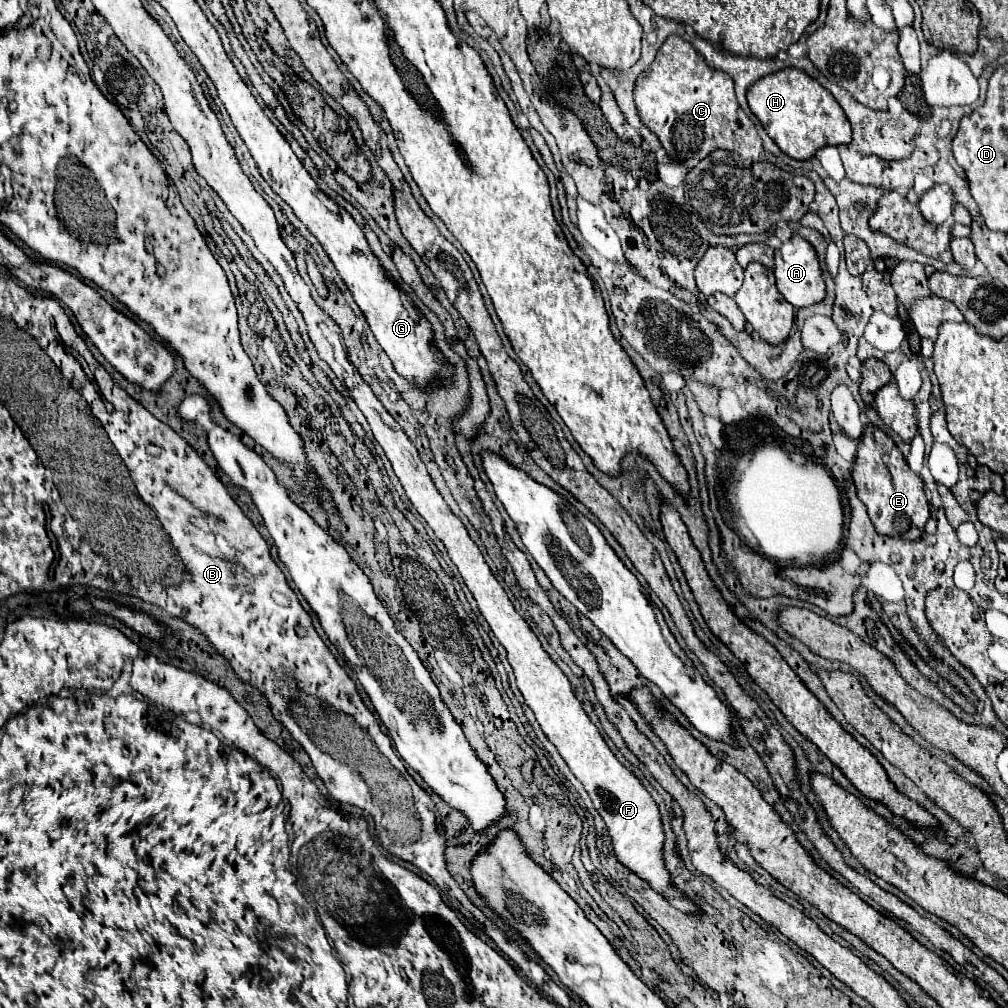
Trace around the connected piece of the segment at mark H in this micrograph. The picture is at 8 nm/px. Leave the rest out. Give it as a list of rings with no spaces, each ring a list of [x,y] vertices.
[[[786,68],[772,72],[760,78],[760,82],[752,84],[746,98],[752,114],[762,122],[768,136],[784,154],[794,160],[808,160],[826,144],[838,146],[850,142],[850,122],[840,104],[826,88],[822,88],[802,70]]]

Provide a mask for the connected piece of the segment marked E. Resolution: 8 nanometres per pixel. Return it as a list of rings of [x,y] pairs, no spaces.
[[[866,426],[864,438],[860,438],[858,442],[852,480],[856,484],[856,494],[868,508],[868,516],[878,534],[910,542],[920,540],[924,526],[930,518],[930,504],[924,494],[924,484],[908,468],[894,440],[876,426]]]

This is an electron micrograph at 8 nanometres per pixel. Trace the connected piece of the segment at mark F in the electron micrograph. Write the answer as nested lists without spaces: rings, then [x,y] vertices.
[[[378,404],[378,408],[360,408],[360,410],[366,416],[372,432],[374,432],[376,442],[382,446],[384,454],[388,456],[388,460],[394,468],[394,474],[398,476],[408,500],[412,502],[416,512],[428,522],[428,526],[434,530],[436,538],[442,540],[442,544],[446,546],[450,560],[456,564],[456,568],[462,574],[468,590],[472,592],[474,600],[478,602],[480,614],[486,618],[486,622],[492,628],[498,642],[506,648],[508,662],[514,668],[518,690],[522,692],[526,704],[534,712],[542,732],[558,748],[560,756],[566,760],[572,774],[584,784],[584,788],[590,794],[596,810],[604,818],[604,822],[608,826],[608,834],[612,838],[616,858],[626,868],[630,868],[634,874],[644,878],[656,892],[664,894],[670,900],[670,904],[674,904],[678,910],[698,914],[700,910],[690,900],[686,900],[680,890],[672,888],[670,874],[664,868],[664,862],[662,862],[664,832],[662,832],[658,804],[652,800],[652,796],[642,786],[642,782],[630,770],[626,770],[618,762],[618,758],[612,754],[612,750],[606,746],[598,728],[590,722],[582,704],[574,696],[566,674],[552,662],[552,658],[544,652],[544,648],[542,648],[540,640],[536,638],[536,634],[532,632],[532,628],[514,610],[514,606],[508,600],[504,588],[500,586],[500,582],[492,574],[490,566],[484,562],[484,556],[482,556],[480,548],[472,542],[472,538],[470,538],[468,530],[464,528],[462,520],[452,514],[452,510],[444,502],[442,494],[436,490],[432,478],[426,472],[426,466],[422,464],[420,456],[414,448],[414,444],[404,434],[400,424],[380,404]]]

